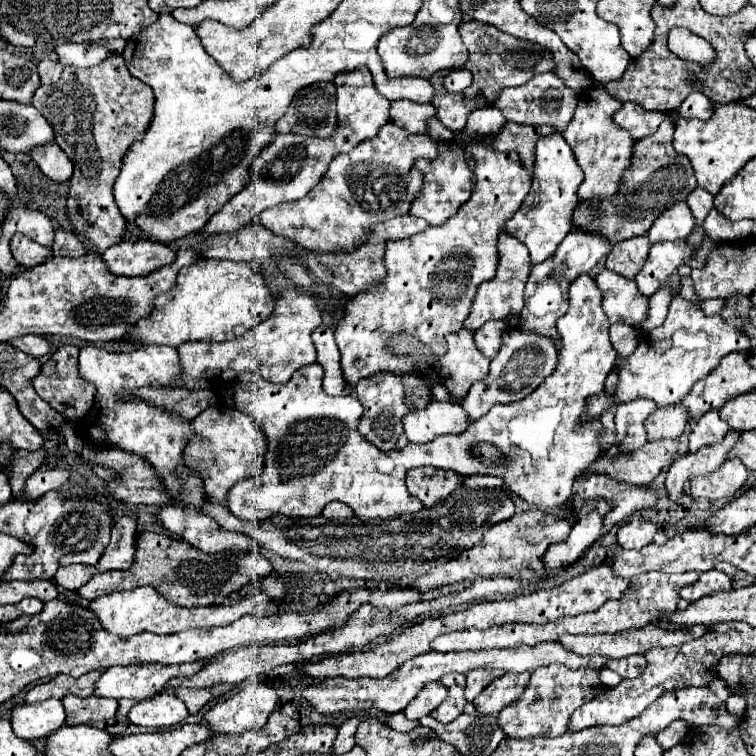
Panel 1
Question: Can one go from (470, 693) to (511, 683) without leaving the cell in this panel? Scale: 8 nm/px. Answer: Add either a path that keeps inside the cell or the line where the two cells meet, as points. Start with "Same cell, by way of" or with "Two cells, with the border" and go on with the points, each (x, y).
Two cells, with the border (473, 703), (473, 700), (489, 684), (491, 684), (493, 680), (496, 680), (498, 677), (504, 676), (506, 673)

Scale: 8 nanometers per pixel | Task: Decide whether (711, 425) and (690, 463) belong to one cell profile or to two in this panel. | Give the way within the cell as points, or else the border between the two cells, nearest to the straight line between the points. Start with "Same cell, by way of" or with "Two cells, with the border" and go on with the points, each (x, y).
Two cells, with the border (689, 452), (697, 453), (700, 449), (704, 449), (705, 446), (720, 445), (720, 443), (725, 439), (725, 436), (731, 431)

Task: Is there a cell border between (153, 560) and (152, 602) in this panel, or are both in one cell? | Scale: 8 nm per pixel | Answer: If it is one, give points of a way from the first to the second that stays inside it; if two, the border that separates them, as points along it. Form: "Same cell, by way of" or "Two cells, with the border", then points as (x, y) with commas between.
Two cells, with the border (98, 598), (108, 596), (113, 594), (113, 592), (134, 590), (141, 586), (152, 586), (163, 598), (172, 602), (175, 606), (187, 608), (207, 607)

